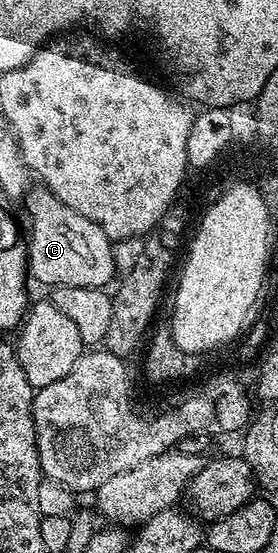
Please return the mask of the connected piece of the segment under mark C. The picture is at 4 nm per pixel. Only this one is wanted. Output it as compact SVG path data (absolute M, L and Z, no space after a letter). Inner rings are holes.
M43 184L29 189L22 199L28 209L26 222L26 245L28 248L28 272L45 288L69 286L70 288L104 288L118 271L112 255L113 239L98 228L92 220L86 220L74 208L62 204Z

